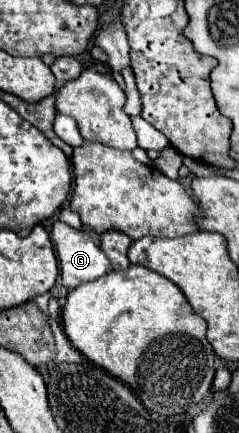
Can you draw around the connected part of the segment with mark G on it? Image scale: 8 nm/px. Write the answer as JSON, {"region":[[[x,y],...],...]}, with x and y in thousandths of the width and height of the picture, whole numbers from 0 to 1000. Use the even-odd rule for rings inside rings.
{"region":[[[234,513],[218,522],[218,559],[251,596],[251,637],[276,665],[318,665],[460,628],[460,600],[351,531]]]}

